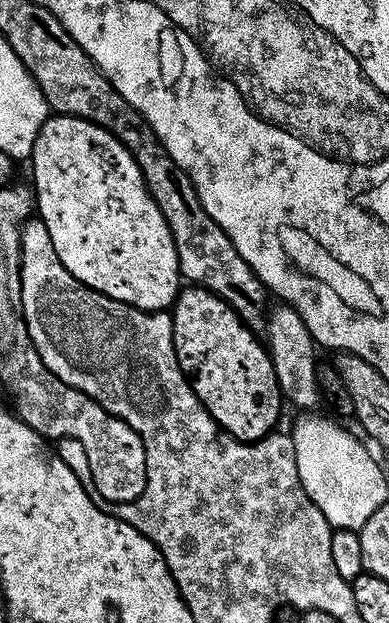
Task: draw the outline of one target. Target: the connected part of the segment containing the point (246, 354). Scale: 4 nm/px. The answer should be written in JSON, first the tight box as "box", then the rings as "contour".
{"box":[173,287,285,443],"contour":[[[198,287],[180,288],[173,312],[177,363],[219,428],[239,441],[254,443],[276,428],[285,398],[279,392],[271,355],[254,332],[217,295]]]}

